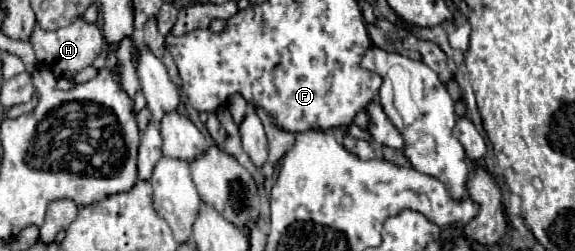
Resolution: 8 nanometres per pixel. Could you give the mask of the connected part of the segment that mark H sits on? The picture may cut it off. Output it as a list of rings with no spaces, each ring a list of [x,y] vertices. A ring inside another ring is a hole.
[[[83,18],[75,20],[71,26],[59,28],[59,30],[43,30],[39,24],[35,24],[35,30],[31,32],[31,46],[35,48],[35,56],[37,56],[37,66],[39,68],[47,68],[55,74],[55,78],[67,78],[73,76],[77,72],[81,72],[83,68],[91,66],[93,60],[97,58],[97,54],[103,48],[103,32],[97,24],[89,24]]]

